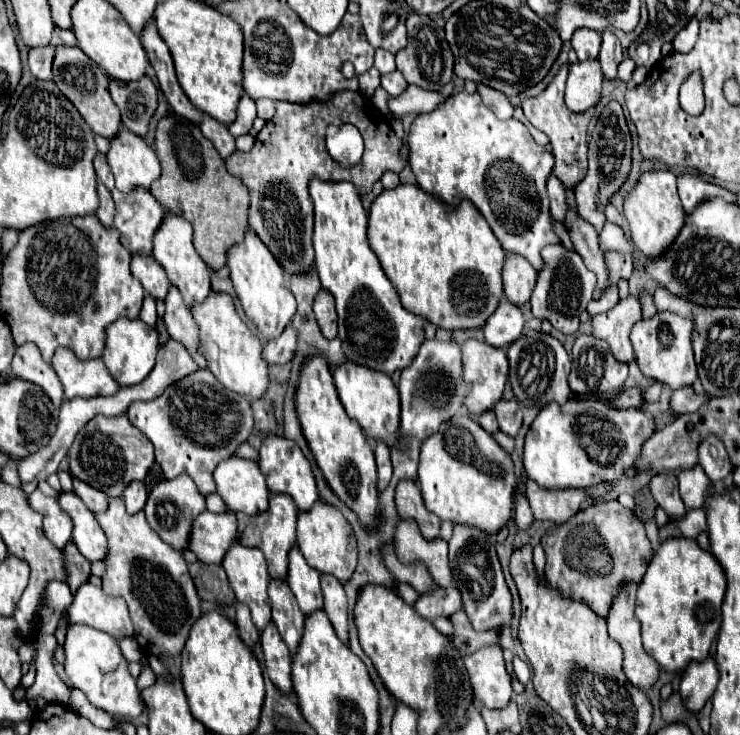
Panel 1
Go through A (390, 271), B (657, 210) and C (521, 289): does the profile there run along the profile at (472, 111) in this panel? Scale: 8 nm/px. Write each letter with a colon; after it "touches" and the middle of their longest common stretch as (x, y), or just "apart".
A: touches (471, 204)
B: apart
C: touches (525, 258)

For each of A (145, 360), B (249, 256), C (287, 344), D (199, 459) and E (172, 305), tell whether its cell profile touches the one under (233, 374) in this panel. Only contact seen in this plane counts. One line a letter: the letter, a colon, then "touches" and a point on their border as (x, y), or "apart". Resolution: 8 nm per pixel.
A: apart
B: touches (258, 334)
C: touches (263, 355)
D: touches (226, 387)
E: touches (199, 337)

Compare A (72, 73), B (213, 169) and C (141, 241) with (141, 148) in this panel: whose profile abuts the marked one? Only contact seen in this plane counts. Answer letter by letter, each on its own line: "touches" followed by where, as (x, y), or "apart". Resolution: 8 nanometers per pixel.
A: touches (116, 132)
B: touches (160, 167)
C: touches (134, 190)

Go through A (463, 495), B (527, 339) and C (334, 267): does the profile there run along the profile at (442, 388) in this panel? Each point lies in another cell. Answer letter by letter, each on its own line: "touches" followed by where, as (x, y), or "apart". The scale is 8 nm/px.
A: touches (441, 424)
B: apart
C: touches (414, 356)

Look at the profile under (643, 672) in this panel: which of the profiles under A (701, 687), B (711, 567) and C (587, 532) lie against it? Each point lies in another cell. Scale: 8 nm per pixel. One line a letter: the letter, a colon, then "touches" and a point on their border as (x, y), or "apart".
A: apart
B: touches (641, 631)
C: touches (618, 594)

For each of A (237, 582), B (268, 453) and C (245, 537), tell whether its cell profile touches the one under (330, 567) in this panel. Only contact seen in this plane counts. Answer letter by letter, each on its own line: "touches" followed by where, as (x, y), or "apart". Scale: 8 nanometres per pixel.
A: apart
B: touches (311, 507)
C: touches (295, 529)

